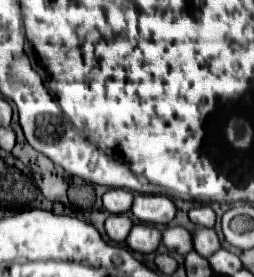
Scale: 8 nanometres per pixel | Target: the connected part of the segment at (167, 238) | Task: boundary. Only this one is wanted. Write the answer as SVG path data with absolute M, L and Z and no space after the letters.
M175 226L175 228L167 228L163 232L163 244L167 246L167 250L173 250L177 254L187 254L189 250L193 250L193 240L191 240L191 234L181 228L181 226Z

